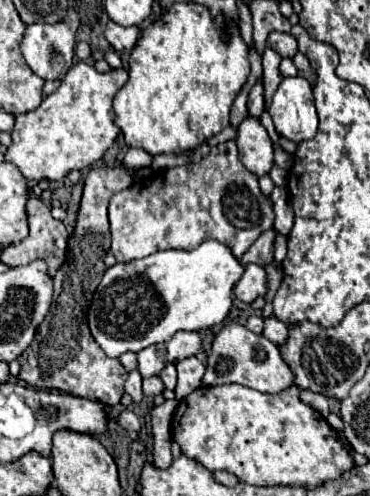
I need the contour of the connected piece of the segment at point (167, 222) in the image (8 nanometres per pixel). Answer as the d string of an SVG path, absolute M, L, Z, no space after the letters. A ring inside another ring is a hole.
M234 141L210 151L200 163L182 165L172 169L156 171L150 179L136 183L120 193L114 193L108 207L110 215L110 233L112 233L112 253L118 263L128 263L134 259L142 259L160 249L196 249L206 239L216 239L226 243L236 257L258 239L258 235L266 229L272 229L274 211L270 199L260 191L258 179L240 163L238 149Z

